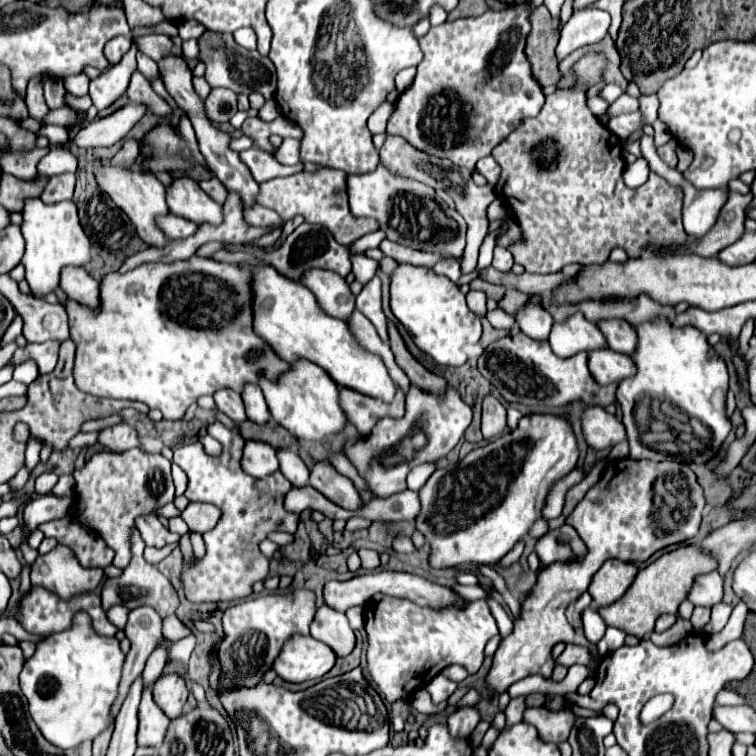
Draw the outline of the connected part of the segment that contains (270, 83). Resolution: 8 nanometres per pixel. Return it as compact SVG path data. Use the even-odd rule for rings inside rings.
M205 31L205 35L199 37L199 47L201 47L199 61L203 61L207 65L205 79L213 89L225 87L225 89L231 89L231 91L243 93L243 95L251 95L253 91L259 91L261 95L265 95L265 99L271 99L275 95L277 75L275 75L275 67L269 57L263 57L257 51L237 47L231 33Z

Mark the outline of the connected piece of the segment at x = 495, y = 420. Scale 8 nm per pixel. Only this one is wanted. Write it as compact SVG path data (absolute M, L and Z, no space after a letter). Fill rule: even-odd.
M485 397L483 399L483 421L481 421L481 433L489 441L493 437L499 437L507 431L507 413L499 399Z

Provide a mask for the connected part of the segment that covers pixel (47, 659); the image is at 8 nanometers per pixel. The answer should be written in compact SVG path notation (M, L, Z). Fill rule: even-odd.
M77 613L73 619L73 627L61 633L51 633L45 641L37 643L37 651L31 659L27 659L21 671L21 691L29 701L29 713L33 715L35 725L43 733L49 743L55 743L59 749L73 749L83 741L93 741L99 733L113 725L111 707L119 695L121 671L123 671L125 655L119 647L117 639L101 637L91 629L91 621L87 613Z

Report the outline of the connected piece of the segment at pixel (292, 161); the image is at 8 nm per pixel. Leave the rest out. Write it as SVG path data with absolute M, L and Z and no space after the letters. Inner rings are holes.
M291 137L283 139L283 143L281 143L281 147L279 147L277 155L275 155L275 157L279 157L279 163L283 163L283 165L297 165L297 163L301 163L301 157L299 157L301 147L299 145L301 145L299 139L291 139Z

